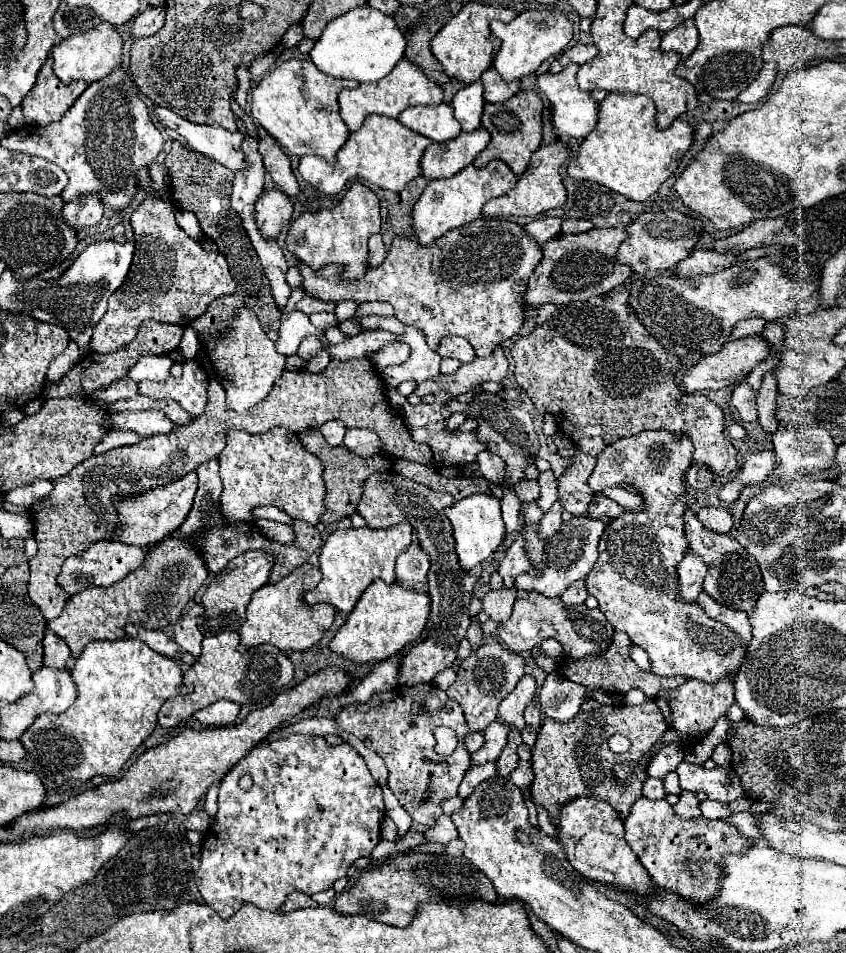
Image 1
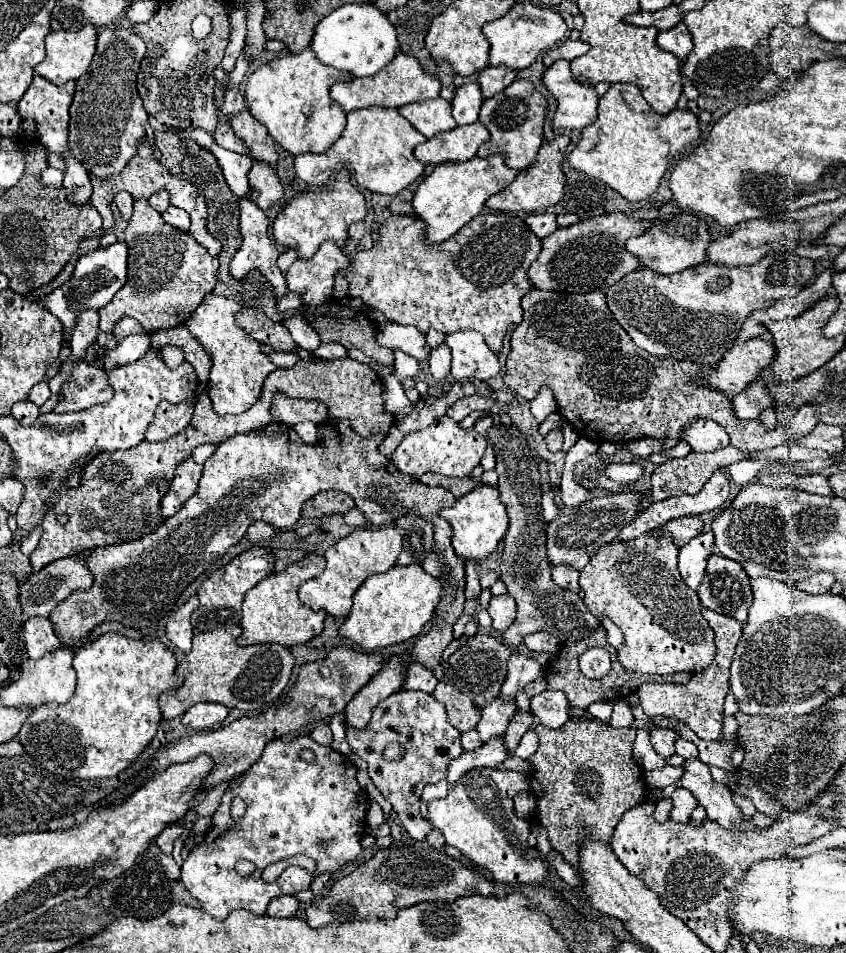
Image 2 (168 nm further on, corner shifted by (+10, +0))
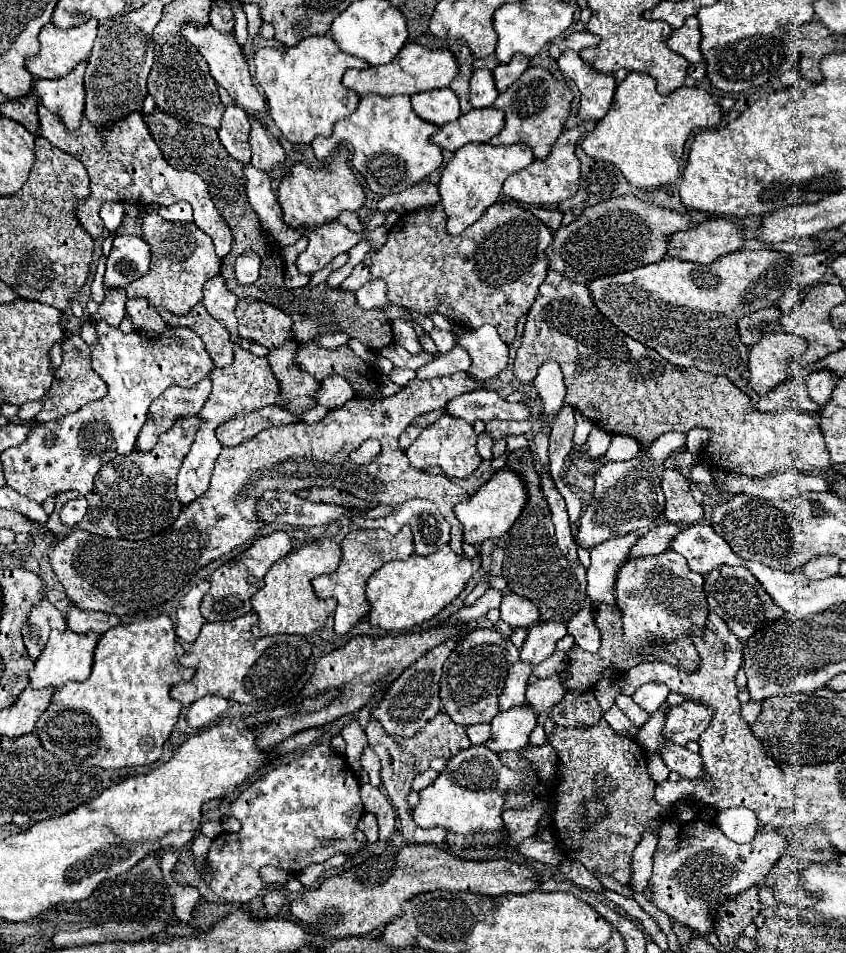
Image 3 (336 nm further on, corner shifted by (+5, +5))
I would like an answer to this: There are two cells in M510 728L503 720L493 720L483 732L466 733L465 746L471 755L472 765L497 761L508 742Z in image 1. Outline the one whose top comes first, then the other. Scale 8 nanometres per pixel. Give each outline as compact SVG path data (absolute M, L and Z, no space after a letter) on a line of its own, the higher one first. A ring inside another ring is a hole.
M493 720L488 728L483 731L484 745L476 752L471 754L472 765L478 765L484 762L497 761L500 758L503 748L508 742L510 728L503 720Z
M469 731L469 733L466 733L465 746L468 749L468 753L471 755L473 752L476 752L478 749L482 748L484 741L485 739L483 732Z

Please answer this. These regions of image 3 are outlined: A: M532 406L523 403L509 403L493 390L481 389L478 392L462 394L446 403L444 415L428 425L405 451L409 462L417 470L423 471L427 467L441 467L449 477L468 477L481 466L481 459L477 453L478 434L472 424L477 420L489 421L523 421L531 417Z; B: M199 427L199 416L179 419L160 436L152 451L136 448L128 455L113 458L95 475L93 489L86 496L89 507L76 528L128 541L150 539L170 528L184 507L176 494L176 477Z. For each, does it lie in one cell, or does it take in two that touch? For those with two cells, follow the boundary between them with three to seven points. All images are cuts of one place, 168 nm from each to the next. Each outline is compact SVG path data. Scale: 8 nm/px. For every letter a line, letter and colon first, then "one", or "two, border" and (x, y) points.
A: two, border (444, 414), (449, 414), (455, 418), (463, 418), (471, 424)
B: one

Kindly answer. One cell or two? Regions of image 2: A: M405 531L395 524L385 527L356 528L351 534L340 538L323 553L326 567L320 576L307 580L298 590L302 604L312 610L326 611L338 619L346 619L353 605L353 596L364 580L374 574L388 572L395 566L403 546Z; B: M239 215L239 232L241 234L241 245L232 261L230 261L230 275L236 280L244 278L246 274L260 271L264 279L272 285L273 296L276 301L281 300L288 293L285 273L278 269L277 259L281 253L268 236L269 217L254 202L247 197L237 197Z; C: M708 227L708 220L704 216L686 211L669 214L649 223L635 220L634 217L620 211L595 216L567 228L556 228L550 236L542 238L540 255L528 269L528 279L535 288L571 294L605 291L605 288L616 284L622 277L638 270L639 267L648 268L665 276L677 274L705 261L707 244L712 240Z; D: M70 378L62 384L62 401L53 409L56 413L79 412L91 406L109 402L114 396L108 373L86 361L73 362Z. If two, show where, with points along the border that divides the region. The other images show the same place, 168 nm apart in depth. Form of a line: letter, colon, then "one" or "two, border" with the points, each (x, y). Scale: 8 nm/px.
A: one
B: one
C: two, border (648, 223), (641, 233), (631, 236), (624, 243), (624, 246), (638, 260), (640, 266)
D: one

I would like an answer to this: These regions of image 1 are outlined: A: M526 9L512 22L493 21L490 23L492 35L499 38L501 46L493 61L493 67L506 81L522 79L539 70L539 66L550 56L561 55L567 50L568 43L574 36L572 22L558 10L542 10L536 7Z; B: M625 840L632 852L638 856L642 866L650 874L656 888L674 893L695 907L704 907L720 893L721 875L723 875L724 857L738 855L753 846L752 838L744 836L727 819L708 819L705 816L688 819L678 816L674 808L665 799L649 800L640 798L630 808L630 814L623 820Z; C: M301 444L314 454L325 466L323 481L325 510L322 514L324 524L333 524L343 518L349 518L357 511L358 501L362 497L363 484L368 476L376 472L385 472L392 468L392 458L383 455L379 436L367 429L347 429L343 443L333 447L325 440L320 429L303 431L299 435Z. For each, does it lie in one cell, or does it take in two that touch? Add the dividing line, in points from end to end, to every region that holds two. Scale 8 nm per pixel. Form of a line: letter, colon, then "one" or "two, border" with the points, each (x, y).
A: one
B: one
C: two, border (342, 443), (361, 456), (381, 454)

